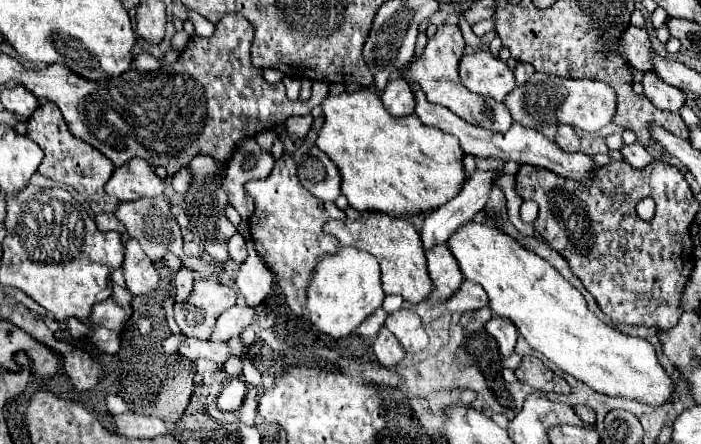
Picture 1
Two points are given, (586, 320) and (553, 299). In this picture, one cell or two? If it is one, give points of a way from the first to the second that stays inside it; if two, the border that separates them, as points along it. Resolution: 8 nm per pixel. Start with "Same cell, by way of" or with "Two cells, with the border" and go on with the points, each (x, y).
Same cell, by way of (565, 317)

